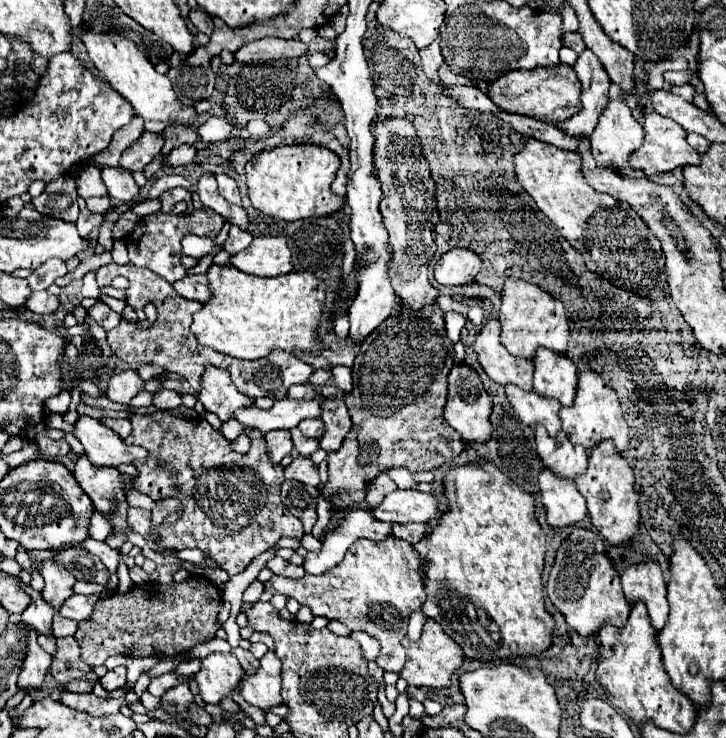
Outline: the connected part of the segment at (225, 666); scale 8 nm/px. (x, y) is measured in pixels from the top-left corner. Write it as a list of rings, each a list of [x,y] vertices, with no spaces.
[[[212,652],[200,660],[200,672],[194,676],[200,686],[200,696],[206,704],[218,704],[224,696],[230,696],[244,670],[240,668],[234,654]]]

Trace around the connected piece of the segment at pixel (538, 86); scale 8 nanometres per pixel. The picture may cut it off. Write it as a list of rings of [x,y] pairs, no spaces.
[[[558,64],[550,70],[512,70],[510,74],[504,74],[488,88],[488,98],[508,112],[524,114],[530,118],[538,118],[544,122],[560,122],[568,120],[570,116],[580,112],[580,80],[576,78],[576,72],[572,66]]]

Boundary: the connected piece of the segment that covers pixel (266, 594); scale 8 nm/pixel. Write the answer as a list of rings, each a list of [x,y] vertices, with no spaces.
[[[388,536],[382,542],[358,540],[354,546],[350,546],[340,564],[320,576],[306,574],[300,580],[272,576],[264,584],[262,601],[270,601],[274,594],[284,594],[298,600],[302,606],[308,606],[314,616],[338,620],[350,631],[370,634],[382,646],[376,662],[386,672],[400,672],[404,666],[404,650],[400,644],[400,638],[404,638],[404,626],[410,612],[420,610],[420,606],[426,602],[420,568],[418,552],[400,538]]]

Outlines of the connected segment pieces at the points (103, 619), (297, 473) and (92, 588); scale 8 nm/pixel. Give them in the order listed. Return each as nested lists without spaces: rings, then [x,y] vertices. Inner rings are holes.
[[[192,574],[182,584],[146,582],[140,586],[132,586],[130,592],[126,594],[114,594],[114,608],[110,608],[110,598],[100,600],[98,606],[94,608],[96,616],[92,612],[92,616],[86,622],[80,622],[74,638],[78,640],[82,660],[88,666],[92,666],[96,660],[98,660],[96,664],[102,666],[104,660],[114,654],[138,656],[138,658],[156,656],[156,654],[162,654],[162,656],[184,654],[196,644],[216,636],[216,630],[220,628],[220,624],[216,622],[218,606],[220,606],[220,592],[204,576]],[[110,610],[114,612],[114,632],[108,632],[112,630]]]
[[[294,458],[290,466],[284,468],[284,476],[288,480],[298,480],[302,484],[308,484],[308,486],[318,486],[320,484],[320,478],[318,478],[318,470],[316,466],[312,464],[310,458]]]
[[[78,580],[73,587],[73,591],[75,594],[82,594],[82,595],[98,594],[99,595],[103,592],[106,592],[106,588],[96,583],[84,582],[82,580]]]

